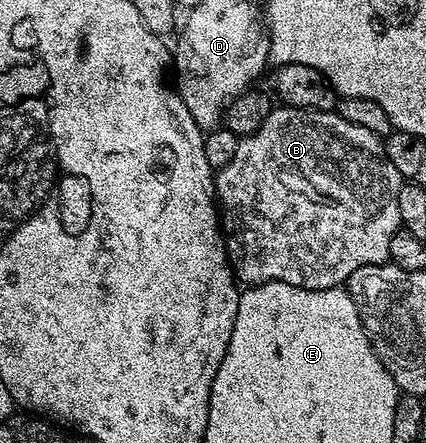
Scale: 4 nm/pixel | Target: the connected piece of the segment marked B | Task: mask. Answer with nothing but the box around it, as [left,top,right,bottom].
[214,106,404,291]

